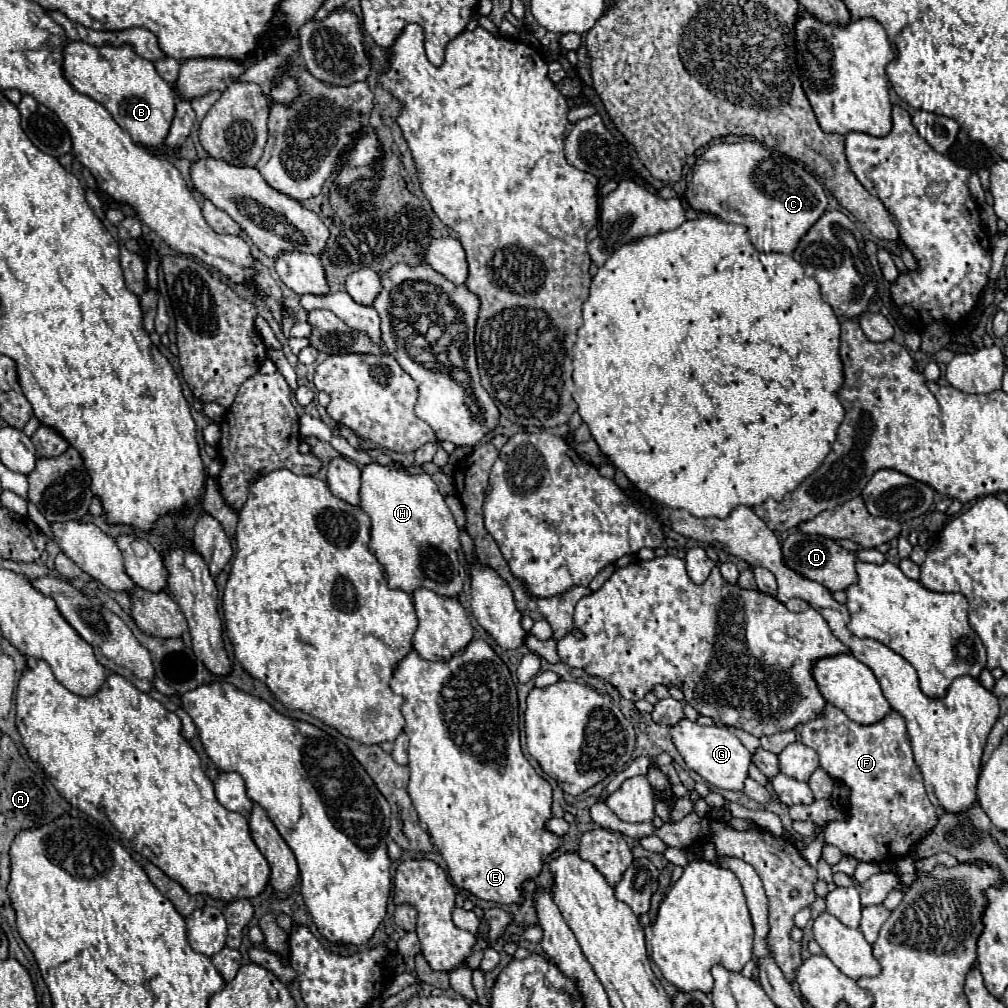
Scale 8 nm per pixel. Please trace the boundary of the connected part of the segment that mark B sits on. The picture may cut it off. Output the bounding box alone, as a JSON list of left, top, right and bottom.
[62,41,176,147]

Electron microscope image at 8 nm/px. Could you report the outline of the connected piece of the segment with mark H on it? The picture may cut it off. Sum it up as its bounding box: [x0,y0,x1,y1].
[360,463,466,597]

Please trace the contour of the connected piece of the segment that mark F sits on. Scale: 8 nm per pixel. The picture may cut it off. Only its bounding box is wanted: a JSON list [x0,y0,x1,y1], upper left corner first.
[802,703,936,863]

